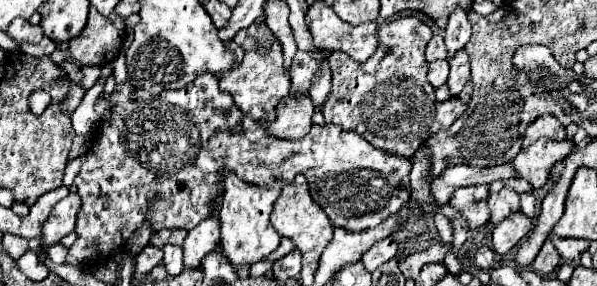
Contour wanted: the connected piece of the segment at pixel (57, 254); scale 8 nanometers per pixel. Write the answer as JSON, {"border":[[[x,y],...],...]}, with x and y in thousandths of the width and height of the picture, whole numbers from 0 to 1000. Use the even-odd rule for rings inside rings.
{"border":[[[87,857],[84,878],[80,878],[80,899],[84,899],[84,913],[90,913],[94,927],[104,927],[104,920],[111,920],[114,871],[104,864],[104,857]]]}

